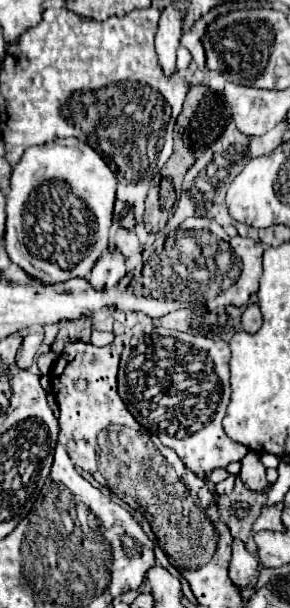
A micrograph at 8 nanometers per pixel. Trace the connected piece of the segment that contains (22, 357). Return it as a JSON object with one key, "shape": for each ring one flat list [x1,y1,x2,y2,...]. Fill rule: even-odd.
{"shape":[[35,332,35,334,25,334,21,348,17,352,17,366,19,368,29,368,37,356,39,346,43,344,43,332]]}

